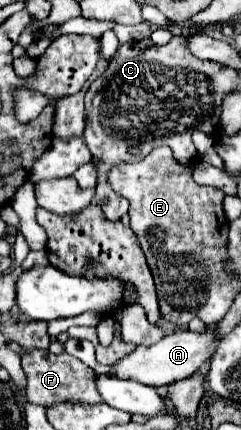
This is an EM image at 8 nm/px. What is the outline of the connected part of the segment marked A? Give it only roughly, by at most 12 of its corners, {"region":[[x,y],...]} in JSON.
{"region":[[212,331],[138,345],[110,375],[164,387],[214,355]]}

